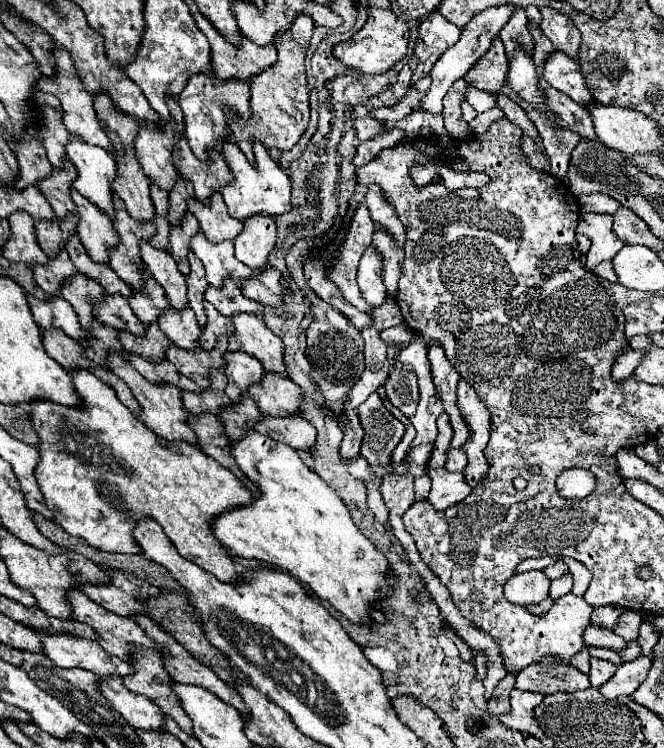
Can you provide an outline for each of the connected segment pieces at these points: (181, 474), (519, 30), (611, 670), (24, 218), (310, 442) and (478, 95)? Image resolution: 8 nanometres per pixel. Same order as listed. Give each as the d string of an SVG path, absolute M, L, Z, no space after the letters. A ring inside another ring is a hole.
M82 369L72 371L70 375L74 389L84 401L80 409L66 409L48 401L30 403L34 429L38 429L38 437L42 441L42 445L38 445L42 459L36 467L36 479L56 523L72 537L84 539L94 549L132 555L142 553L132 531L140 517L150 517L164 529L184 559L214 573L222 583L236 583L240 575L234 569L234 561L226 547L214 537L212 521L226 511L252 505L254 495L234 473L202 453L196 445L164 443L156 433L150 433L150 429L146 429L146 425L118 401L114 389L96 379L90 371Z
M516 9L514 11L514 17L510 17L510 21L504 25L502 33L500 33L500 39L506 47L506 57L510 59L512 53L522 47L528 55L534 53L534 39L528 31L528 21L526 21L526 13L524 9Z
M592 659L590 661L590 683L592 687L602 687L614 673L616 673L616 665L610 661L602 661L602 659Z
M14 213L10 217L10 229L12 237L4 245L4 257L8 261L22 261L32 265L46 265L48 257L42 253L38 241L36 241L36 231L34 231L34 219L28 213Z
M262 417L262 421L258 423L258 433L274 439L274 441L282 441L286 445L290 445L296 451L314 451L314 443L316 443L316 429L302 417Z
M468 87L466 99L468 99L468 103L470 103L476 111L488 111L488 109L496 107L496 95L494 95L494 93L478 91L478 89L474 89L474 87Z

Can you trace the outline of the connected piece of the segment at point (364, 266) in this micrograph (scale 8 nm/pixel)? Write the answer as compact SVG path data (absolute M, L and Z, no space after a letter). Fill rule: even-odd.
M369 246L360 259L358 286L364 299L374 306L380 306L387 298L381 279L381 259L375 249Z

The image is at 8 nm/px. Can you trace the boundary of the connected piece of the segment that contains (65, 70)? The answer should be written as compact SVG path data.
M56 49L56 61L58 61L58 77L54 77L54 81L46 81L46 77L42 77L42 81L38 81L38 91L52 93L60 99L62 109L64 109L64 125L70 133L80 137L84 143L98 145L98 147L102 147L102 149L106 149L108 153L114 155L114 143L110 141L110 137L106 135L106 131L98 123L98 115L94 117L94 99L84 89L84 85L80 81L80 75L78 75L74 63L70 61L70 53L66 53L64 49Z

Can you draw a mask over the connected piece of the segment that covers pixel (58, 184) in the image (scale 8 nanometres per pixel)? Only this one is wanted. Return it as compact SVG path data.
M70 165L70 167L54 169L54 177L50 177L50 181L42 181L42 185L38 185L38 189L48 199L48 203L52 205L54 213L60 219L64 219L66 215L70 215L76 209L76 205L70 197L74 181L76 181L76 169L72 169L72 165Z

